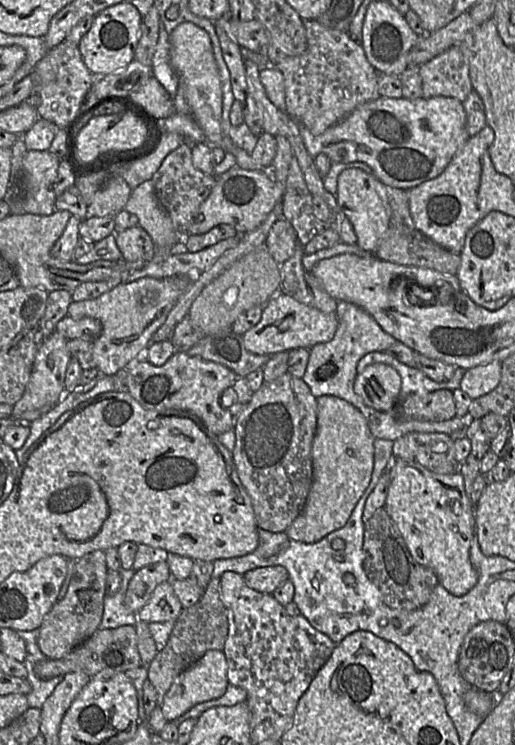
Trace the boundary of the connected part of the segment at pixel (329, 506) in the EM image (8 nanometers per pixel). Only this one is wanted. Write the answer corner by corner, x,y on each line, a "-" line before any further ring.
335,396
317,398
317,427
311,450
312,484
302,511
285,530
289,538
313,544
346,524
370,482
374,441
359,409

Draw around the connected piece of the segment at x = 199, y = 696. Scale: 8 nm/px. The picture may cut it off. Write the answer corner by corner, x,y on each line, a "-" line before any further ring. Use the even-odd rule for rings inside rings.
209,650
174,680
159,706
166,720
173,722
195,705
223,696
228,685
227,661
223,650

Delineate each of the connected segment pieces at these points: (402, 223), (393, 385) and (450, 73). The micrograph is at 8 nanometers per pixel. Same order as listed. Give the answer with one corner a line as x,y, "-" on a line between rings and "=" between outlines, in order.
387,185
384,187
391,215
388,228
373,252
375,257
400,265
423,267
443,274
456,275
460,255
443,248
416,227
409,209
408,191
=
387,364
368,365
357,374
353,390
363,403
377,411
390,411
399,401
401,378
398,372
=
451,47
418,66
422,81
422,97
451,97
461,103
473,90
469,61
459,47

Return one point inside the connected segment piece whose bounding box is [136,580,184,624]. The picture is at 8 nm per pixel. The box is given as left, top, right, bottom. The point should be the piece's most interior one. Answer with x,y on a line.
163,606

